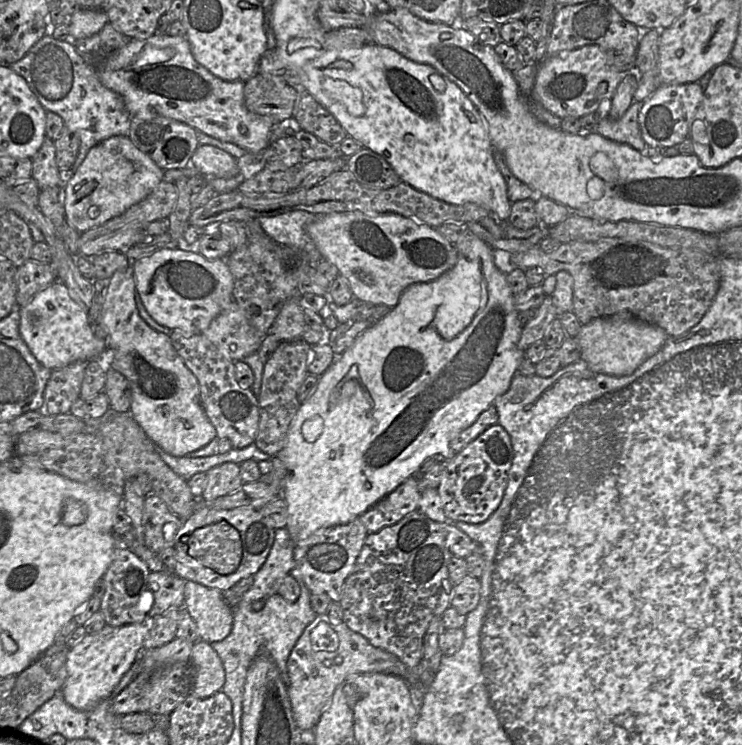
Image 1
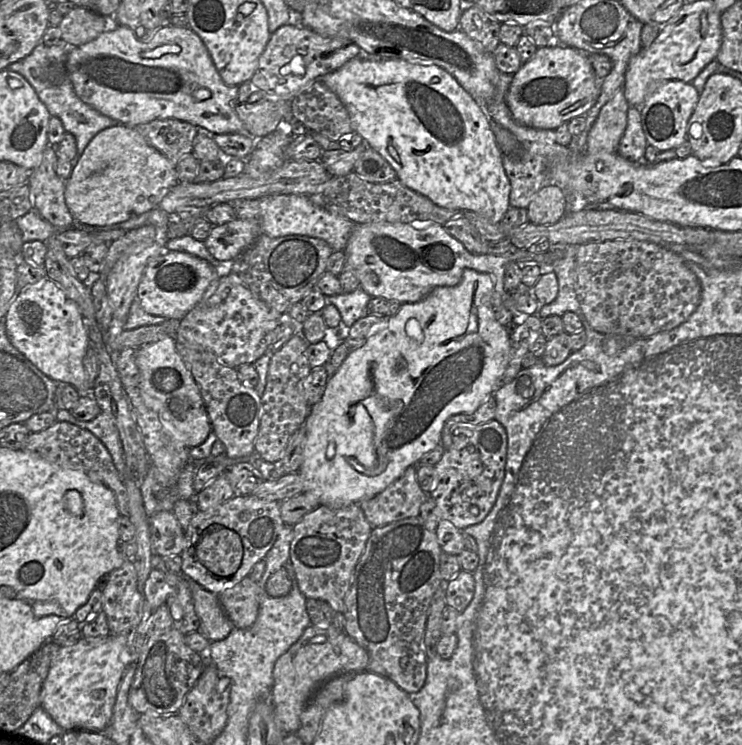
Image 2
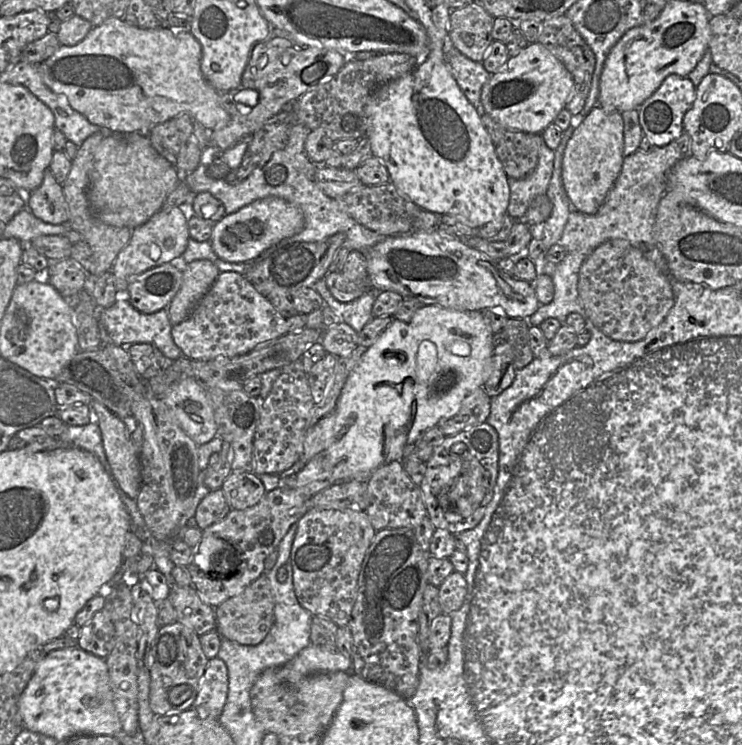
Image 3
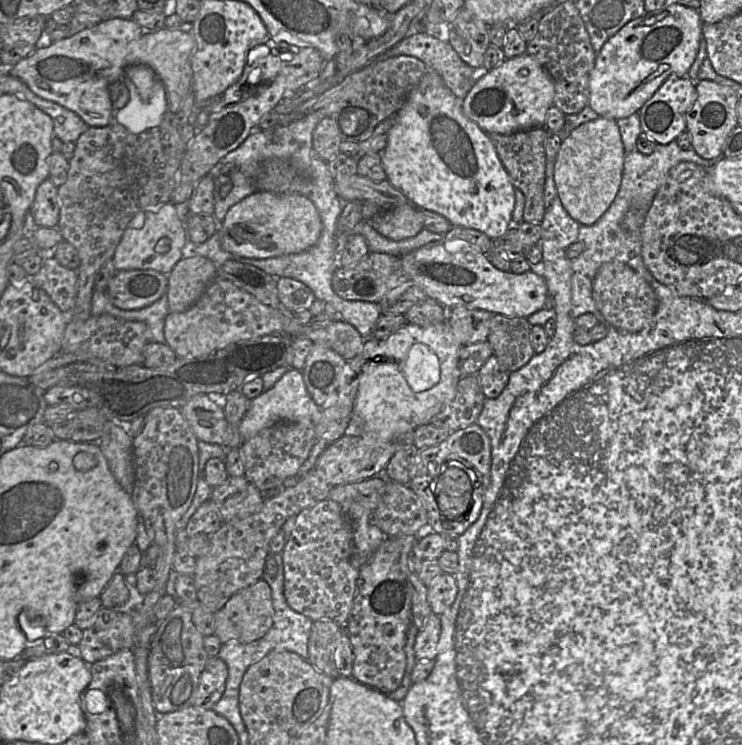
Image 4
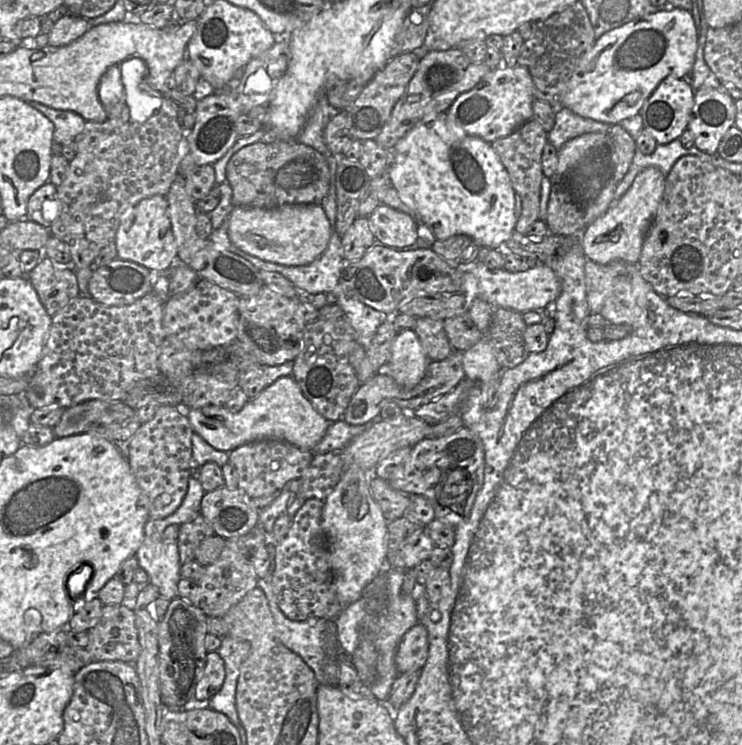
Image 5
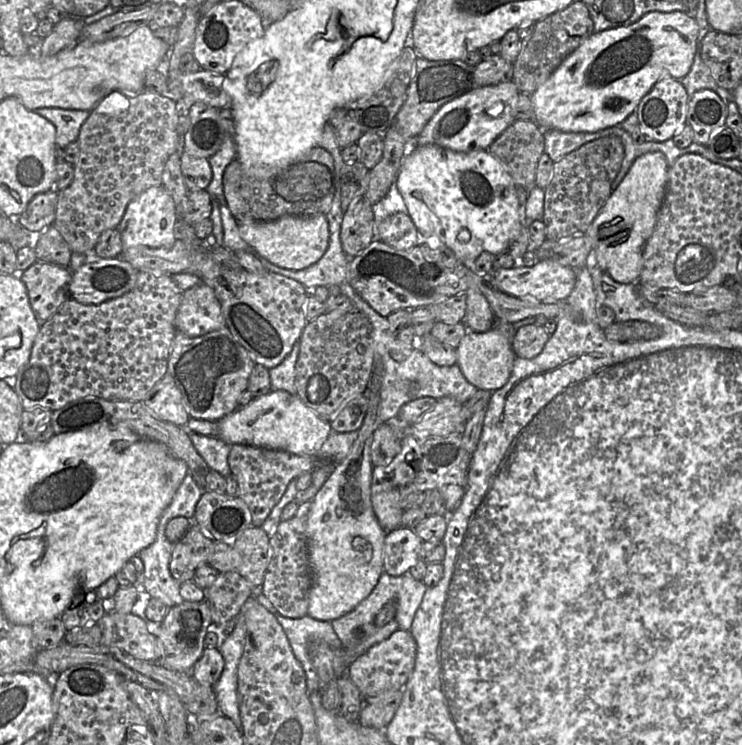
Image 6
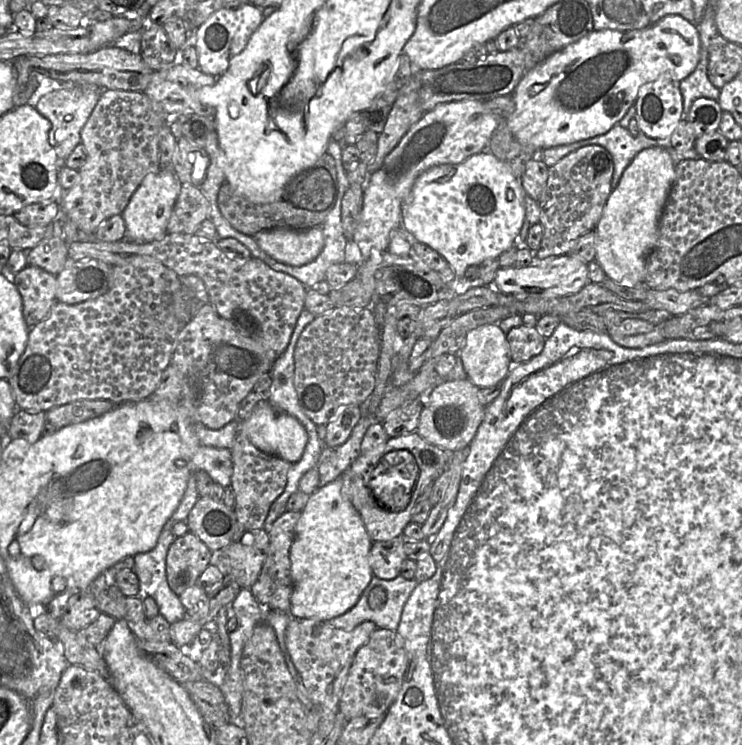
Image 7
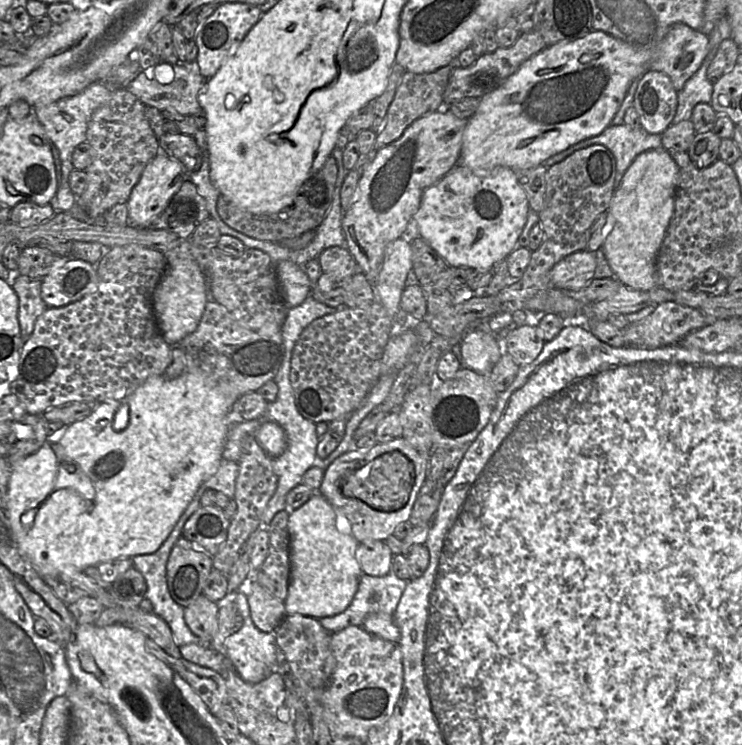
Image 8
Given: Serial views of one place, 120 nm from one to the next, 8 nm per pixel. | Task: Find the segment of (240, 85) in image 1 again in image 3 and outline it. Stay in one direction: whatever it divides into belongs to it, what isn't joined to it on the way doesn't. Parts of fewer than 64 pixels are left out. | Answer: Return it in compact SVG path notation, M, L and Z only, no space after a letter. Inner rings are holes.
M108 18L102 24L93 26L86 37L73 46L59 45L56 51L43 62L39 63L39 72L43 82L56 94L67 97L70 106L81 113L87 120L102 130L113 133L141 133L149 134L150 130L158 124L164 123L182 113L187 113L202 126L210 130L217 130L225 126L231 116L221 107L220 95L224 92L217 91L203 76L201 72L202 48L200 43L190 32L173 30L170 27L155 29L141 29L127 23L122 18Z

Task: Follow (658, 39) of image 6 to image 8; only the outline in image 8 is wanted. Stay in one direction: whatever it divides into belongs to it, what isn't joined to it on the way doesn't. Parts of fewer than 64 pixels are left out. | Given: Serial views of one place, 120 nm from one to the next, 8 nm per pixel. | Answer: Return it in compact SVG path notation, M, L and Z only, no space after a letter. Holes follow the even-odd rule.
M683 23L674 24L669 29L663 40L654 48L649 50L637 50L631 45L616 39L606 32L594 30L591 30L582 38L547 46L541 52L525 61L501 86L480 98L476 112L468 120L467 126L464 130L458 166L469 168L479 176L490 176L491 170L502 166L513 169L514 171L523 171L539 166L551 156L566 150L570 146L601 134L609 125L611 125L611 122L619 110L631 83L636 78L643 76L647 71L654 70L665 73L671 79L675 90L679 92L683 88L685 82L700 68L708 50L709 37L702 34L699 30L694 30Z

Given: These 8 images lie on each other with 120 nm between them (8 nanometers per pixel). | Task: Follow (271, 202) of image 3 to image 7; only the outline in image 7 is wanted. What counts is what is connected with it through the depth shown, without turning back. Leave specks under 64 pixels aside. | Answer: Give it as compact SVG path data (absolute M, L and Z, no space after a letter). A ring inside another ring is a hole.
M322 226L307 230L278 227L253 235L259 247L275 260L291 266L313 261L324 245Z

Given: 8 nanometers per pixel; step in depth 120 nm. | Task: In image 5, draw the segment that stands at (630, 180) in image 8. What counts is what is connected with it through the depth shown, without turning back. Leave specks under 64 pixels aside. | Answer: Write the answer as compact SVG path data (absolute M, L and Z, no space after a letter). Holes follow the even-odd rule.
M656 167L642 170L619 201L593 221L580 236L587 260L598 264L624 261L638 264L645 236L652 224L665 188L665 176Z

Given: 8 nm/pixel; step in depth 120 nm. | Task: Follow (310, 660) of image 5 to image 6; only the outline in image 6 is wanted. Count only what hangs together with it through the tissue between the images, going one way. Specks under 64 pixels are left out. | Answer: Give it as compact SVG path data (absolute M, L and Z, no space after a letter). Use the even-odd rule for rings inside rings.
M262 585L253 588L252 596L270 611L284 630L294 656L302 664L306 674L306 683L309 693L320 689L320 680L308 656L310 640L322 640L332 648L341 648L342 644L335 634L332 625L327 621L316 620L309 615L301 618L287 618L282 616L271 601L263 594Z

